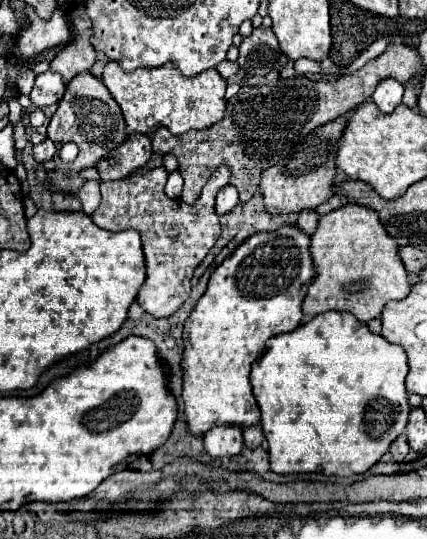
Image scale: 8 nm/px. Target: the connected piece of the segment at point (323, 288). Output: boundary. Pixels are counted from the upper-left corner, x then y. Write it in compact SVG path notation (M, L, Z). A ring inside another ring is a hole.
M347 204L321 216L315 234L311 236L311 256L317 276L303 302L303 314L307 318L327 310L345 310L355 314L357 320L369 322L381 318L381 310L387 302L409 296L411 282L399 258L399 244L381 226L377 212L367 206ZM355 280L367 280L369 288L357 294L345 292L343 286Z

